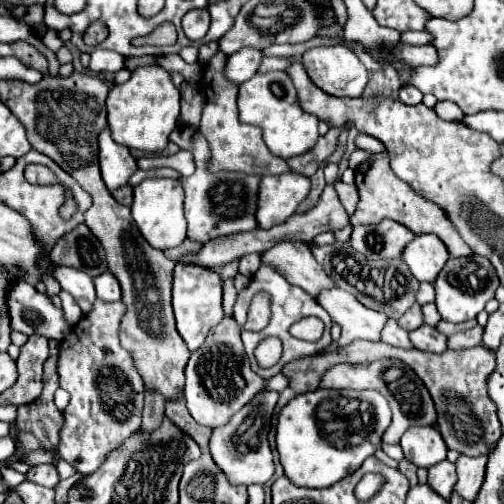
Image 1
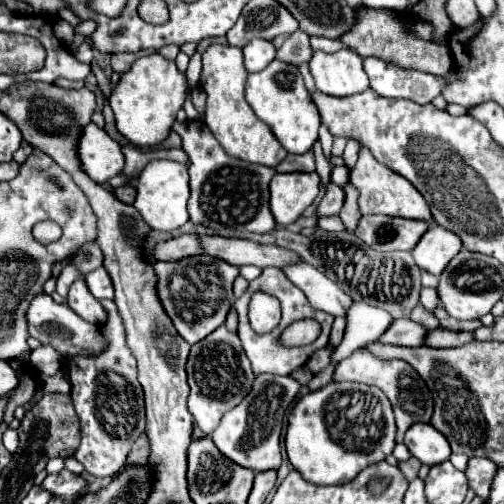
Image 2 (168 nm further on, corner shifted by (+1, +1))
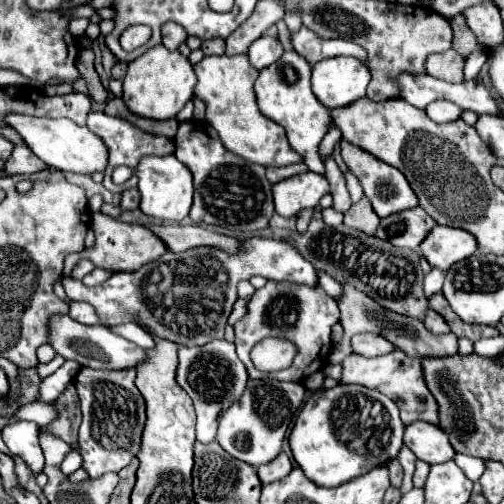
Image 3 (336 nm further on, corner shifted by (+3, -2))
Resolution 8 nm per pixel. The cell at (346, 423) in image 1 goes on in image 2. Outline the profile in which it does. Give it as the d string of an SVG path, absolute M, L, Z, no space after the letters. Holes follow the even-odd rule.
M330 382L326 388L308 392L298 400L288 416L286 430L286 452L292 466L310 482L336 486L354 480L364 468L386 460L396 446L396 422L392 414L390 400L376 386L366 386L358 382Z

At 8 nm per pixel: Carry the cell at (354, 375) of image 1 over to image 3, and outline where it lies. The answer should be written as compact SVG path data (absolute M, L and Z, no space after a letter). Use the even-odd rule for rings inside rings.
M396 349L388 355L382 355L382 357L374 357L374 359L356 355L356 353L348 355L342 361L342 383L358 383L358 385L364 385L370 389L378 389L380 393L384 393L386 397L396 401L404 425L410 425L414 421L438 423L438 405L424 383L420 361L408 357L400 349Z

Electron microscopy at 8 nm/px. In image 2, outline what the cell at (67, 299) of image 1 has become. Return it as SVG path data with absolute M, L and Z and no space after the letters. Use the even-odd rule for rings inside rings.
M66 266L66 268L62 270L62 274L58 276L56 292L58 292L58 294L62 294L62 296L68 296L68 288L70 288L70 284L72 284L74 280L78 280L80 276L82 276L82 274L80 274L78 266Z

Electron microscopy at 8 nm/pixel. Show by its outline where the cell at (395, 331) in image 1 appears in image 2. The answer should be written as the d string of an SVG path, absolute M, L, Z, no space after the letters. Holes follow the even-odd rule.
M364 302L350 304L350 308L346 312L348 314L346 314L344 340L332 352L332 362L336 362L336 364L340 360L348 358L356 348L362 348L364 344L372 342L392 322L392 318L390 318L390 314L386 314L386 310L368 306Z

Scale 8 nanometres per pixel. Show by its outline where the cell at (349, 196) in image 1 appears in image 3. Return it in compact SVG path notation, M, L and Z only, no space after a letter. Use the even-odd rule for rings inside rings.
M362 197L358 203L354 203L348 213L344 213L344 225L358 229L366 235L374 235L378 223L380 223L380 217L376 213L372 213L372 207L366 197Z

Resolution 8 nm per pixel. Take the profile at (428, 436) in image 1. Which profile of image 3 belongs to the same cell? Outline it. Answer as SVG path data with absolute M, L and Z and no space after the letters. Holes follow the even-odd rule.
M416 421L404 431L404 445L428 465L446 463L454 457L454 449L448 441L448 435L432 423Z

